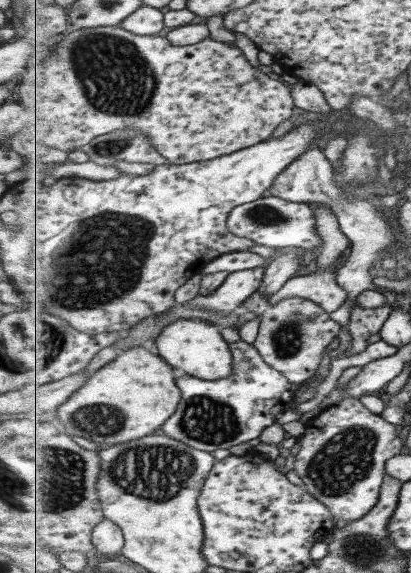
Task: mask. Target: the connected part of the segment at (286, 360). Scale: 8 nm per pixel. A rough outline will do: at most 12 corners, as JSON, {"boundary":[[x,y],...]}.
{"boundary":[[258,291],[261,357],[301,386],[317,374],[341,324],[313,300],[271,305]]}

